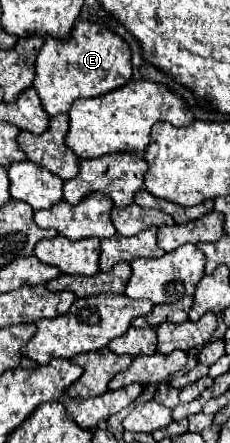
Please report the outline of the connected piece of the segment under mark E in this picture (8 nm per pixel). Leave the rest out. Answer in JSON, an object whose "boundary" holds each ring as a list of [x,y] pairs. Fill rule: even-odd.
{"boundary":[[[81,19],[75,23],[69,41],[59,41],[53,37],[45,39],[45,45],[37,55],[35,69],[37,77],[33,81],[33,87],[41,97],[43,109],[51,117],[69,113],[75,99],[99,97],[123,87],[133,75],[129,45],[109,29]]]}

